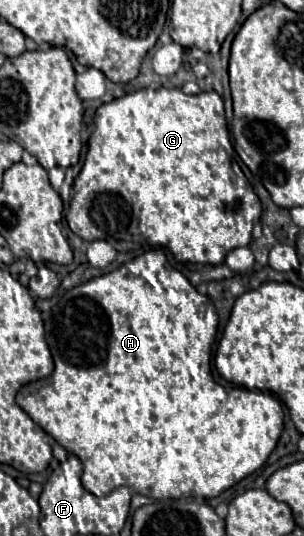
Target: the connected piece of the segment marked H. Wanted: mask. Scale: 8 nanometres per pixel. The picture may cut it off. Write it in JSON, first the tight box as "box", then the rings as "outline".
{"box":[16,249,284,499],"outline":[[[150,249],[138,255],[134,261],[122,265],[120,269],[106,273],[102,277],[90,279],[60,297],[60,301],[52,307],[52,317],[46,323],[46,341],[54,357],[54,373],[50,381],[32,381],[24,385],[18,395],[16,403],[38,423],[48,435],[52,435],[66,451],[74,453],[82,465],[82,485],[96,497],[108,495],[114,487],[130,487],[134,493],[152,497],[152,499],[180,499],[180,497],[218,497],[222,491],[244,479],[246,475],[254,473],[264,465],[268,455],[278,443],[278,437],[284,428],[284,413],[280,401],[272,394],[260,390],[249,390],[243,387],[226,388],[219,385],[212,377],[210,364],[212,358],[212,343],[216,339],[218,329],[218,315],[212,301],[206,295],[200,295],[190,281],[176,269],[168,265],[166,253],[162,249]]]}

